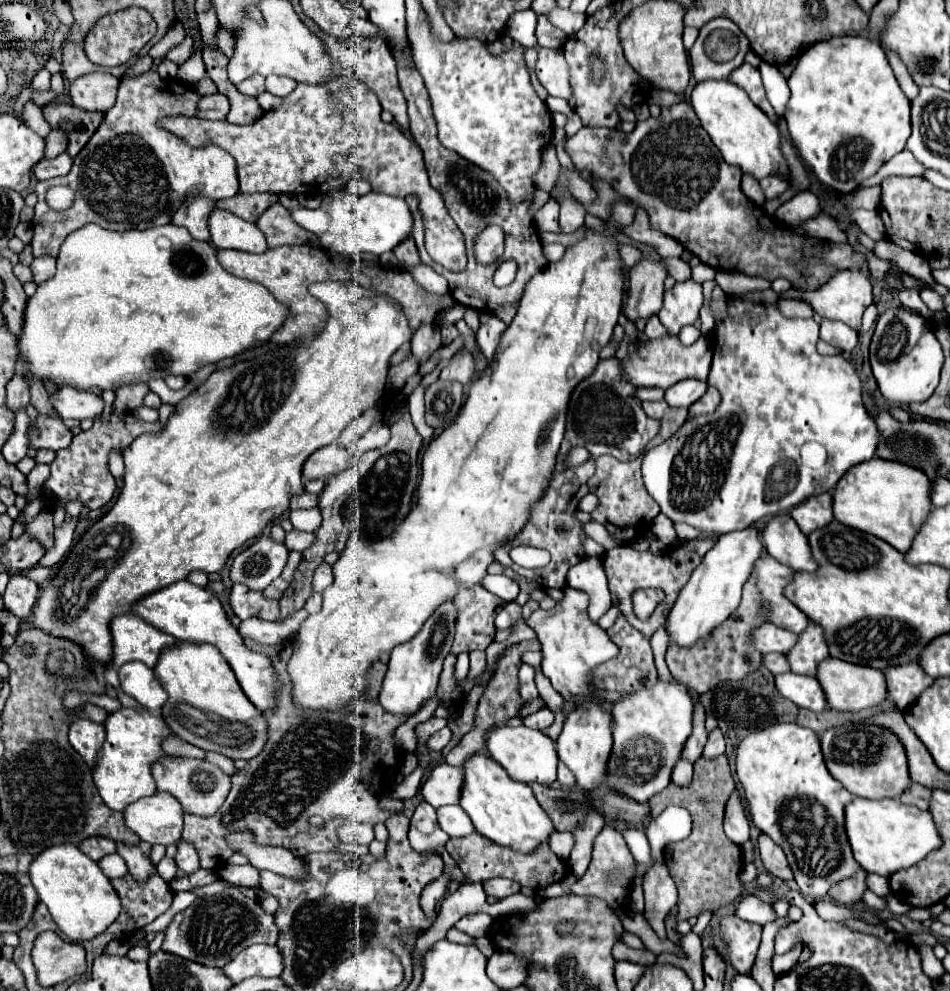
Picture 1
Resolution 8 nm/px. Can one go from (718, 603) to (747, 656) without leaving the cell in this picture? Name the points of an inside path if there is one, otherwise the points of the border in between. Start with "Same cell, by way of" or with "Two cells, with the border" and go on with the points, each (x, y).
Two cells, with the border (696, 645), (700, 640), (709, 636), (713, 629), (721, 626), (721, 623), (728, 619), (729, 615), (737, 609), (742, 599), (743, 585), (749, 578)

